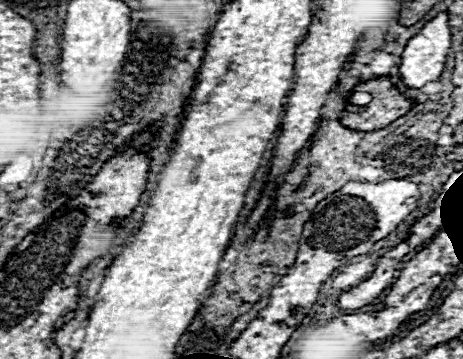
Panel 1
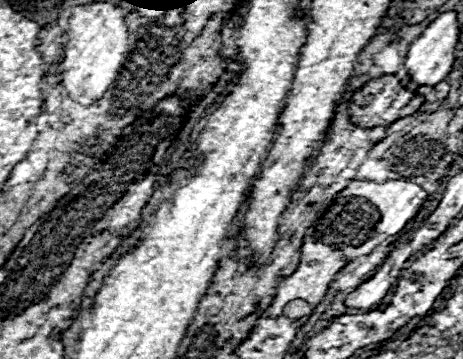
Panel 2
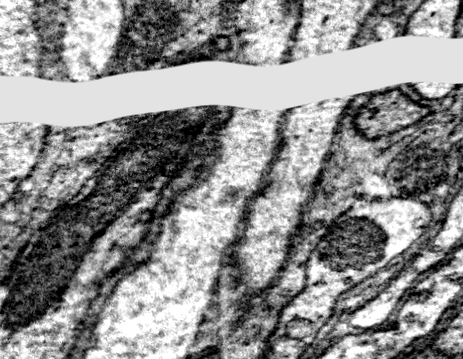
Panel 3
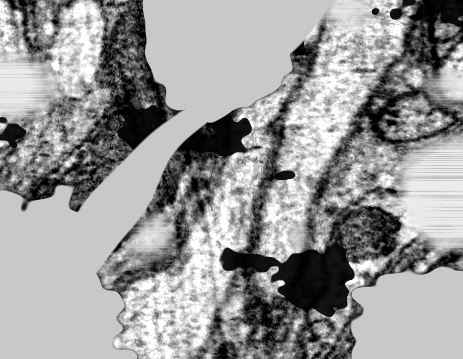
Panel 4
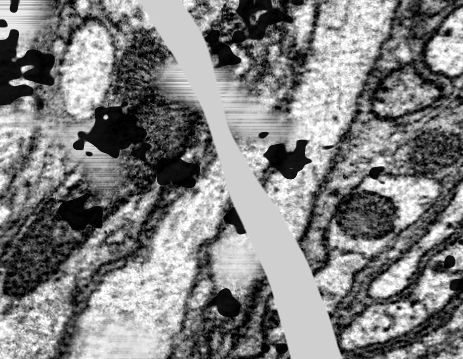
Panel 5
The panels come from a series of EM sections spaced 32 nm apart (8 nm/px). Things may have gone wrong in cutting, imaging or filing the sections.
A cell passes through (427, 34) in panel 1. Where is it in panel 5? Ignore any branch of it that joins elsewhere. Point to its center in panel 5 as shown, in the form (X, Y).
(454, 50)

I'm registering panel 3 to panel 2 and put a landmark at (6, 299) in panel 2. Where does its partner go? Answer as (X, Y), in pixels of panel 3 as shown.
(8, 316)

